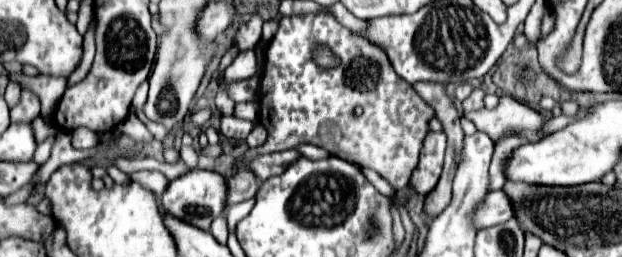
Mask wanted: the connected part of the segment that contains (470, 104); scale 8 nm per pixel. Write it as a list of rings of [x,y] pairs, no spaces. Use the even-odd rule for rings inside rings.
[[[474,88],[472,94],[462,102],[464,110],[482,110],[484,108],[484,96],[486,96],[486,90]]]

